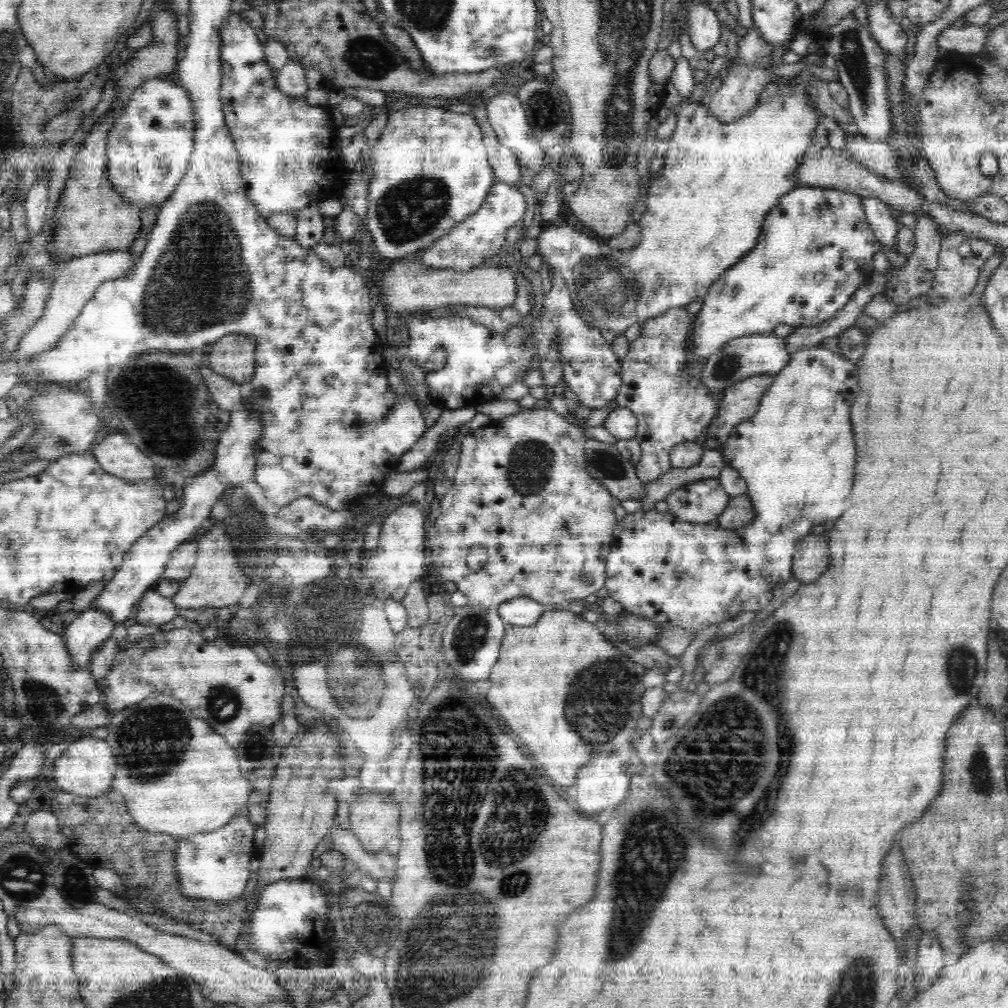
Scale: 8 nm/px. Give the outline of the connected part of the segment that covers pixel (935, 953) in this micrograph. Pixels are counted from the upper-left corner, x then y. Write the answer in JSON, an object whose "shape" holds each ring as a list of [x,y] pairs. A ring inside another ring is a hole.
{"shape":[[[923,932],[916,953],[916,982],[920,992],[941,977],[944,965],[944,952],[934,932]]]}

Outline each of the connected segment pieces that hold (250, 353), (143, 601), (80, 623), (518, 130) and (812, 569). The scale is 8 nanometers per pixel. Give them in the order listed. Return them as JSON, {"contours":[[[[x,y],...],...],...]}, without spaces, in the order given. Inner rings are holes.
{"contours":[[[[237,335],[238,342],[230,352],[210,352],[207,370],[230,378],[238,385],[251,382],[255,372],[256,342],[251,336]]],[[[151,588],[136,604],[133,621],[146,626],[159,626],[170,622],[176,616],[177,606],[171,598]]],[[[95,608],[79,613],[67,626],[64,635],[72,663],[88,669],[91,657],[97,652],[97,648],[105,644],[106,638],[113,634],[113,630],[113,620],[107,614]]],[[[500,89],[489,95],[486,107],[487,121],[494,129],[498,142],[507,146],[516,155],[519,165],[528,168],[528,173],[530,173],[532,179],[541,175],[542,170],[546,166],[546,162],[544,162],[544,151],[538,145],[536,137],[532,135],[532,126],[528,121],[527,111],[517,95]]],[[[806,536],[792,556],[792,576],[804,582],[818,580],[830,564],[828,540],[824,536]]]]}

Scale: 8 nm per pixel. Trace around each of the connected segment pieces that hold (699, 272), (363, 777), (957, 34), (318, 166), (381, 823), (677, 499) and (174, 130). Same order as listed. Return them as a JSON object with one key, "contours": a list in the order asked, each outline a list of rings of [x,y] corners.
{"contours":[[[[790,80],[793,87],[786,87],[786,85],[778,85],[776,96],[770,100],[758,100],[754,110],[748,112],[744,118],[730,122],[730,124],[722,124],[712,113],[706,102],[693,103],[688,99],[684,99],[678,106],[677,124],[675,131],[669,138],[670,146],[666,154],[663,156],[664,166],[656,174],[650,174],[650,179],[645,183],[646,190],[646,211],[641,216],[636,225],[641,229],[641,242],[634,249],[630,250],[616,250],[600,244],[582,234],[578,229],[572,226],[550,226],[547,229],[542,229],[542,233],[535,240],[538,243],[536,252],[540,254],[549,266],[562,273],[562,277],[566,281],[570,289],[570,296],[572,298],[572,305],[578,311],[578,315],[590,327],[597,328],[598,330],[610,330],[614,336],[622,336],[626,330],[636,324],[636,322],[644,322],[652,318],[664,315],[668,310],[676,309],[678,307],[686,307],[692,302],[703,301],[709,288],[721,277],[722,273],[726,272],[731,266],[734,266],[746,253],[749,253],[754,246],[758,244],[758,238],[762,234],[762,224],[768,211],[772,210],[782,198],[782,195],[788,195],[798,192],[799,188],[796,185],[796,170],[802,163],[802,159],[806,151],[810,149],[811,140],[814,137],[814,130],[818,122],[818,109],[815,104],[810,100],[804,87],[798,86],[796,81]]],[[[409,729],[401,732],[399,748],[395,748],[381,762],[372,762],[372,760],[364,762],[360,772],[361,788],[377,793],[390,792],[402,781],[402,766],[408,759],[412,743],[410,732],[412,730]]],[[[968,25],[961,28],[950,26],[938,34],[941,48],[954,53],[976,55],[982,52],[988,31],[982,26]]],[[[231,11],[219,30],[221,38],[222,80],[220,98],[225,123],[233,138],[241,165],[241,182],[246,197],[254,204],[258,214],[268,218],[276,213],[296,217],[302,210],[328,198],[340,198],[345,181],[351,171],[345,168],[340,153],[338,131],[334,130],[330,110],[324,106],[311,106],[306,96],[286,95],[276,86],[275,73],[264,57],[262,43],[254,29],[238,13]]],[[[382,796],[352,798],[349,810],[350,829],[366,852],[376,854],[398,832],[400,812],[392,800]]],[[[708,477],[676,488],[666,496],[665,501],[668,512],[680,520],[709,524],[724,512],[730,497],[717,477]]],[[[173,75],[162,78],[150,78],[140,84],[132,98],[128,100],[124,114],[120,114],[114,122],[114,128],[108,134],[108,167],[113,188],[129,204],[144,210],[152,210],[162,206],[174,194],[177,185],[184,178],[189,166],[190,155],[194,150],[194,121],[191,100],[187,90],[179,84]]]]}

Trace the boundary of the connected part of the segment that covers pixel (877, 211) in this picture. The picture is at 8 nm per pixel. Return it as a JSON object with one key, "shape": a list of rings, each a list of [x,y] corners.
{"shape":[[[864,197],[864,214],[877,242],[883,247],[896,247],[899,224],[890,212],[890,205],[875,197]]]}

